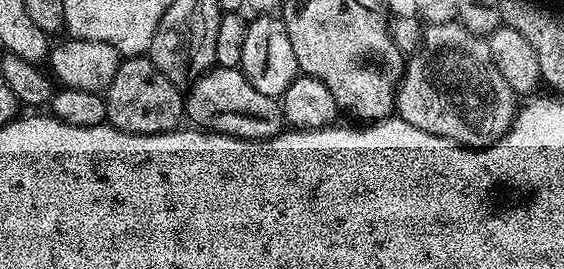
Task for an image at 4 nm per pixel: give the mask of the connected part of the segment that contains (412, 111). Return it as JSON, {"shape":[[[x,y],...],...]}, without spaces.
{"shape":[[[459,20],[423,26],[416,52],[407,58],[396,86],[395,112],[399,120],[430,135],[449,137],[451,141],[466,145],[469,149],[481,149],[483,145],[492,145],[512,126],[517,108],[517,94],[512,92],[510,83],[502,79],[502,71],[498,71],[490,55],[488,42],[481,34],[470,32]]]}

